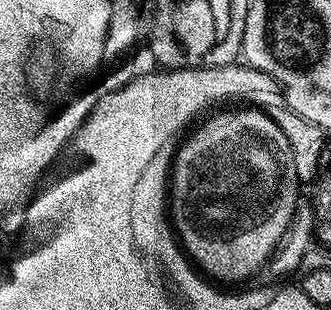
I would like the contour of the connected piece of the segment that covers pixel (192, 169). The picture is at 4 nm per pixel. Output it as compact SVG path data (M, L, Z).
M223 108L215 112L220 114L204 117L180 141L169 175L169 218L174 233L181 237L181 246L188 259L208 279L219 284L243 282L253 277L262 266L264 269L268 265L288 233L296 202L301 198L301 183L293 164L293 148L289 148L285 132L281 132L279 125L262 109L227 109L231 108Z

